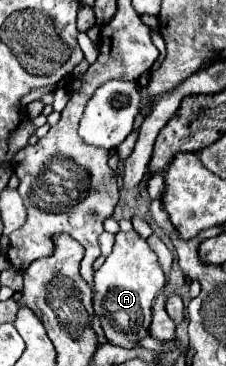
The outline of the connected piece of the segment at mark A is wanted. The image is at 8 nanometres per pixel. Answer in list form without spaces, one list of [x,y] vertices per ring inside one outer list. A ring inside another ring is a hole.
[[[134,230],[118,232],[112,254],[94,272],[94,310],[100,316],[106,340],[114,346],[134,348],[142,338],[146,338],[152,322],[152,302],[162,288],[164,272],[146,240]]]

